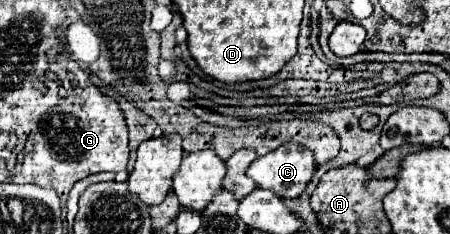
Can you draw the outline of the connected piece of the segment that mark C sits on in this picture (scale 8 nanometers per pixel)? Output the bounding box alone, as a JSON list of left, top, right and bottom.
[246,144,314,200]

